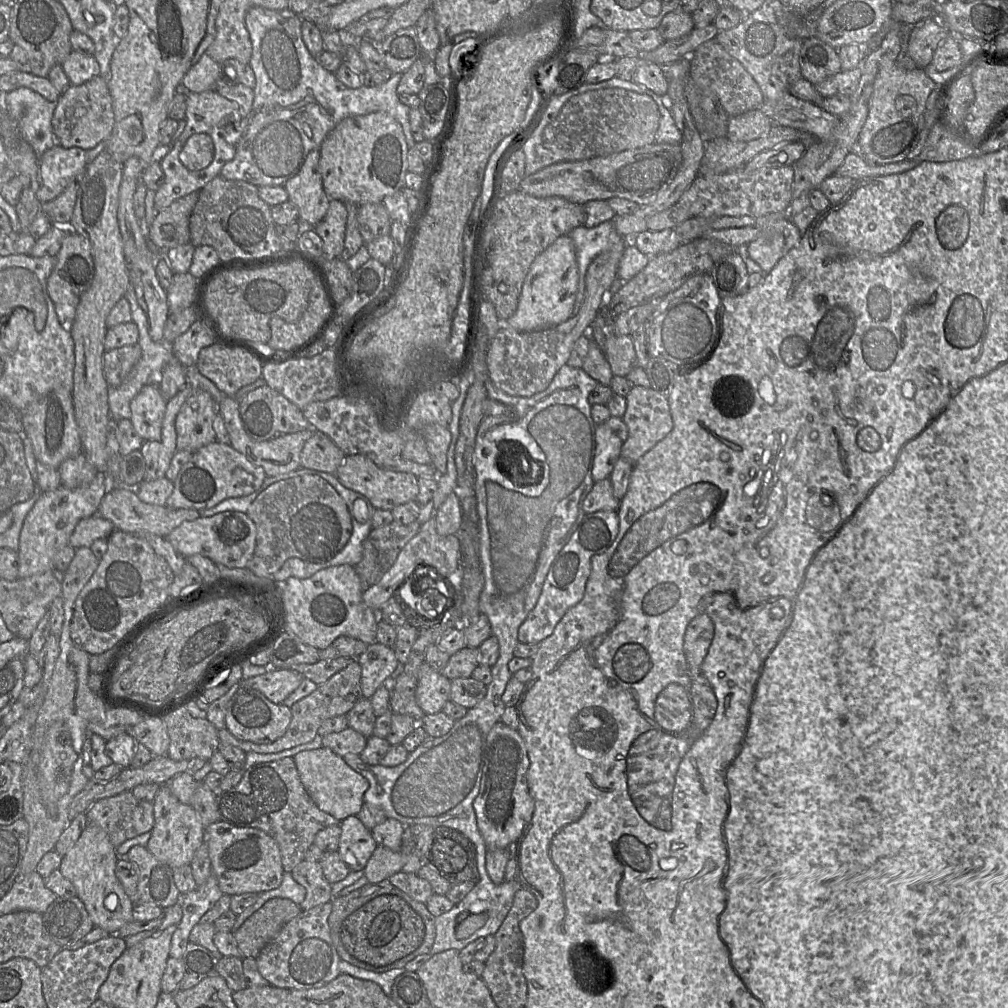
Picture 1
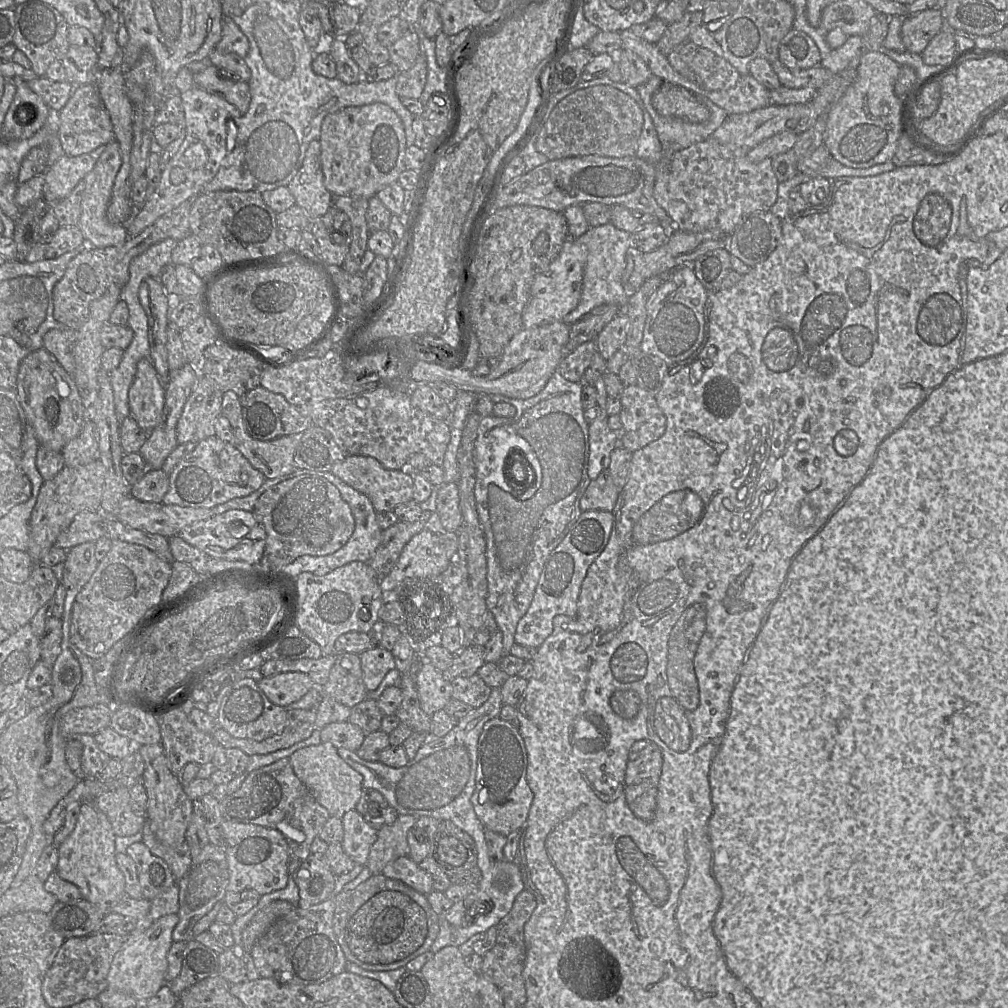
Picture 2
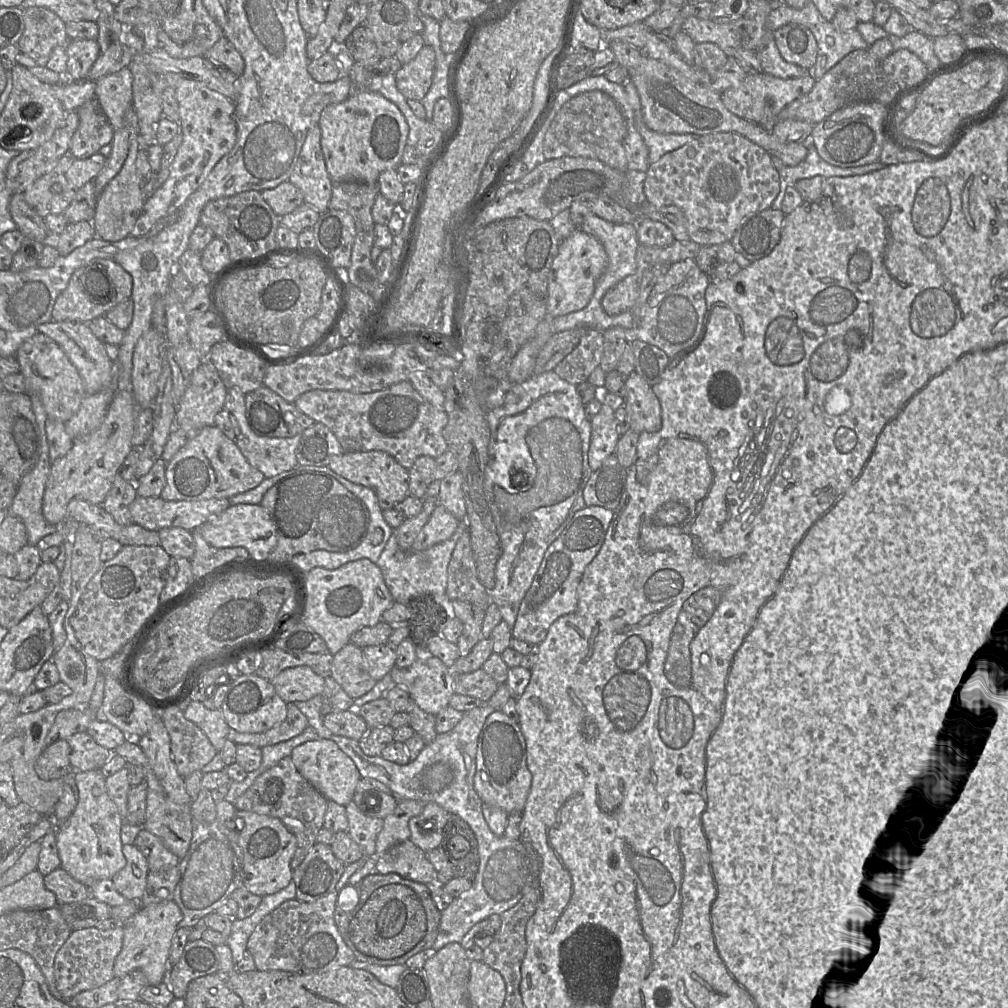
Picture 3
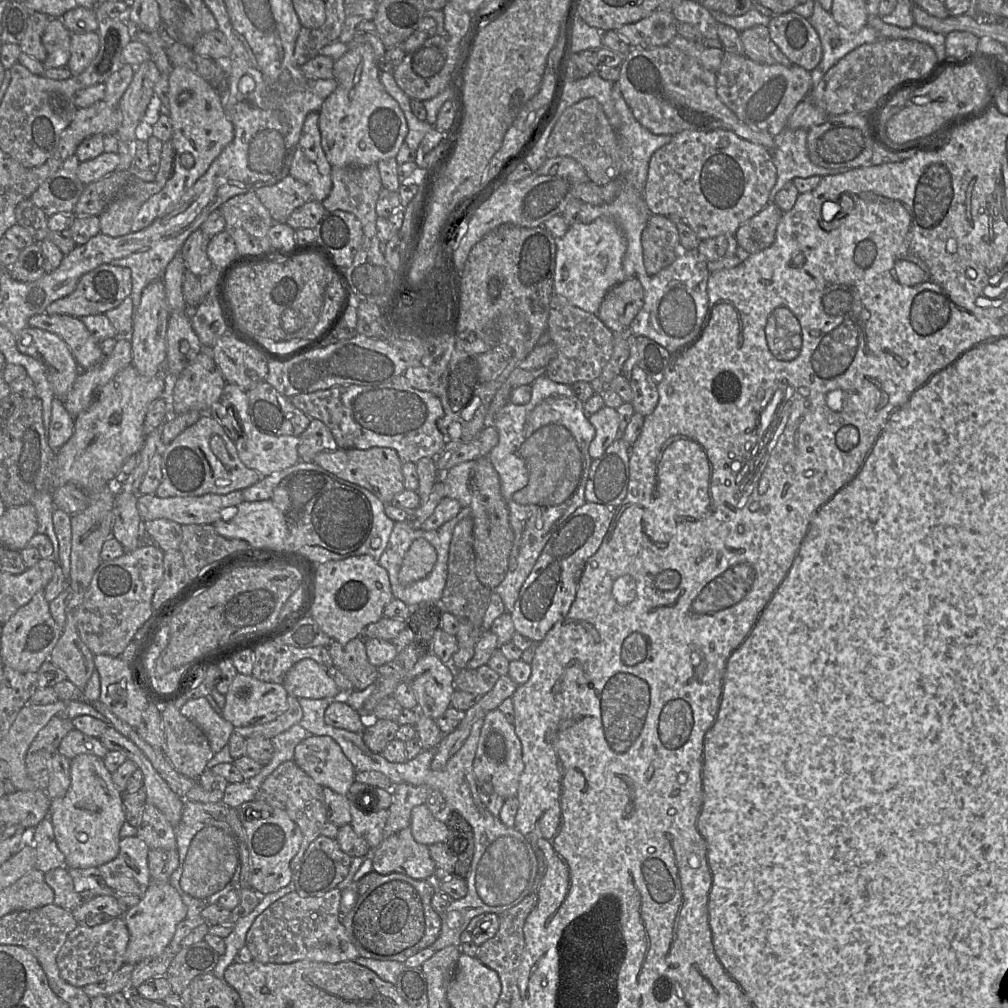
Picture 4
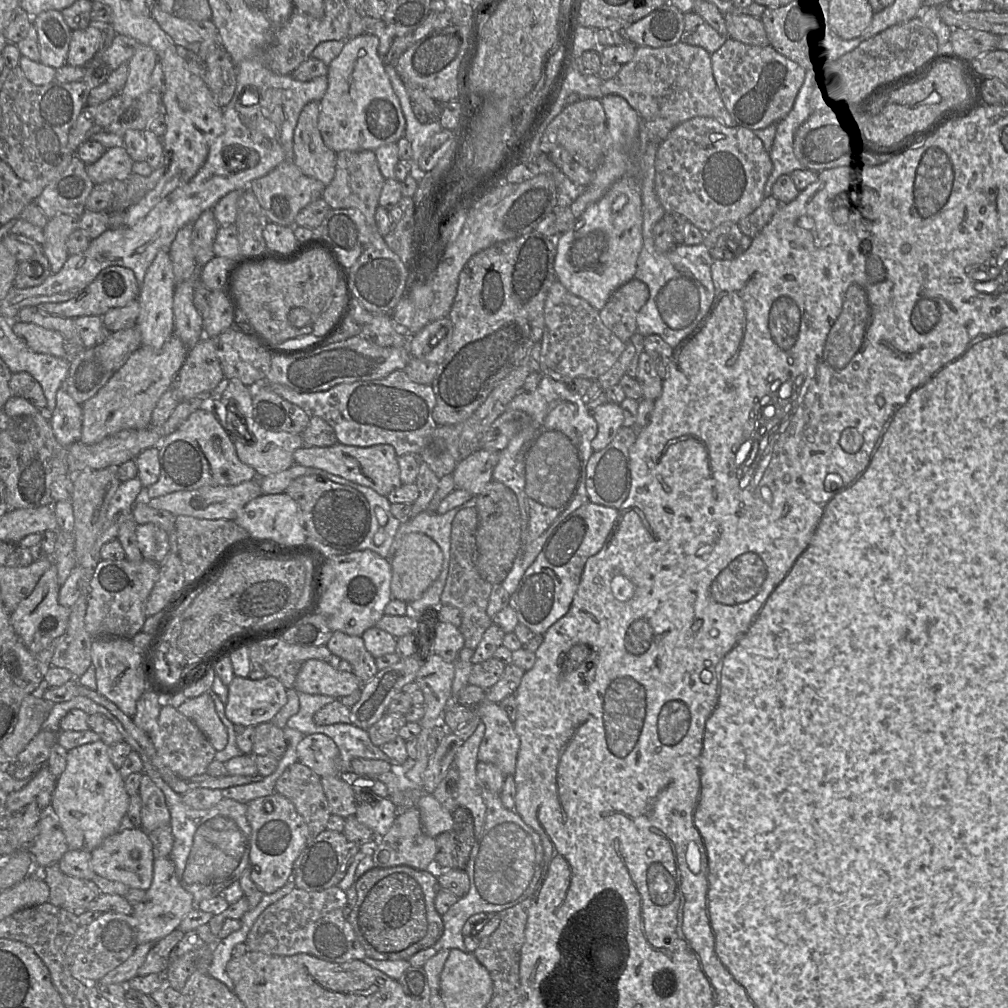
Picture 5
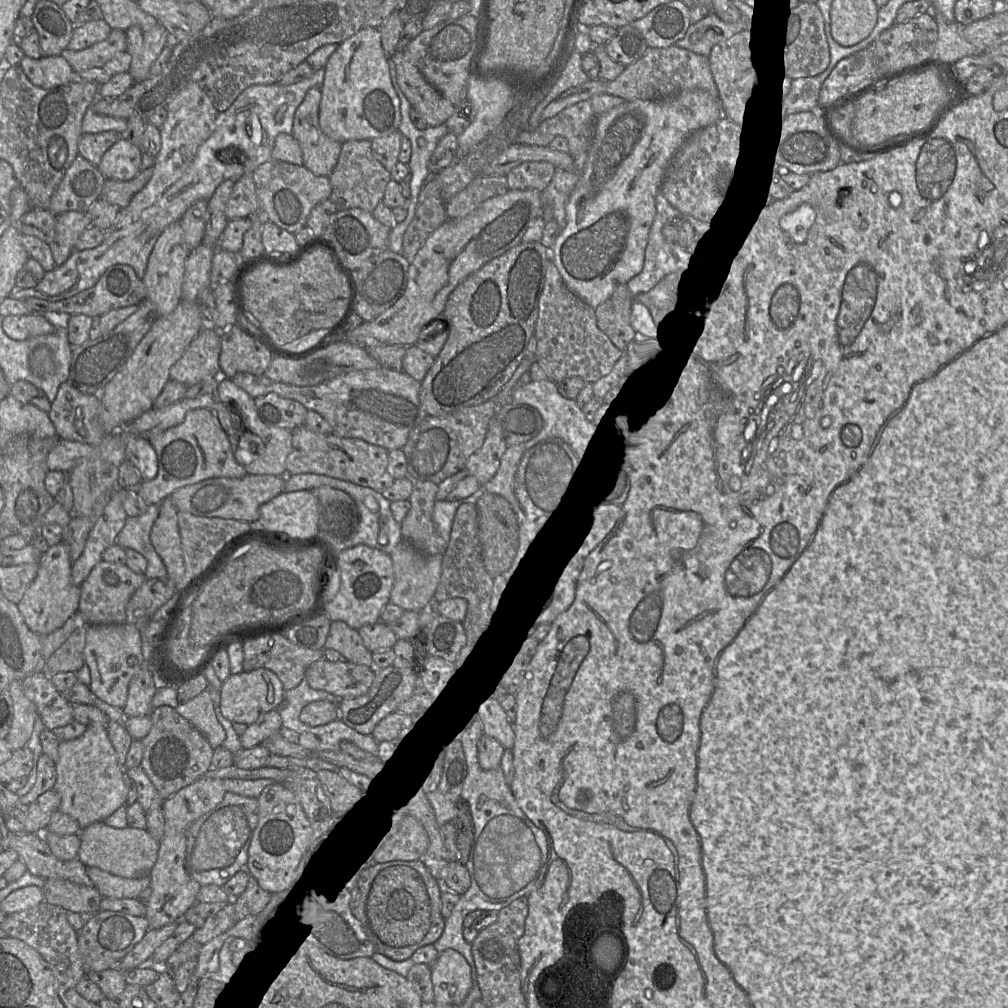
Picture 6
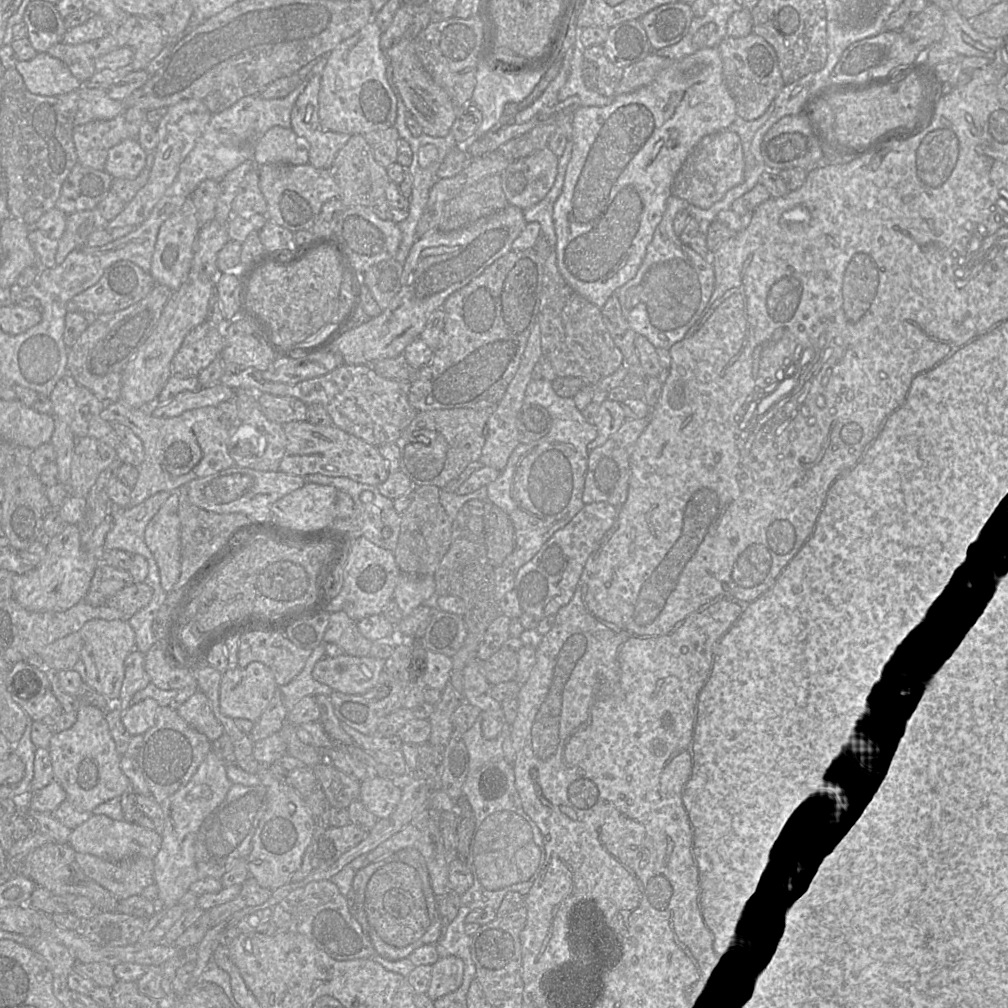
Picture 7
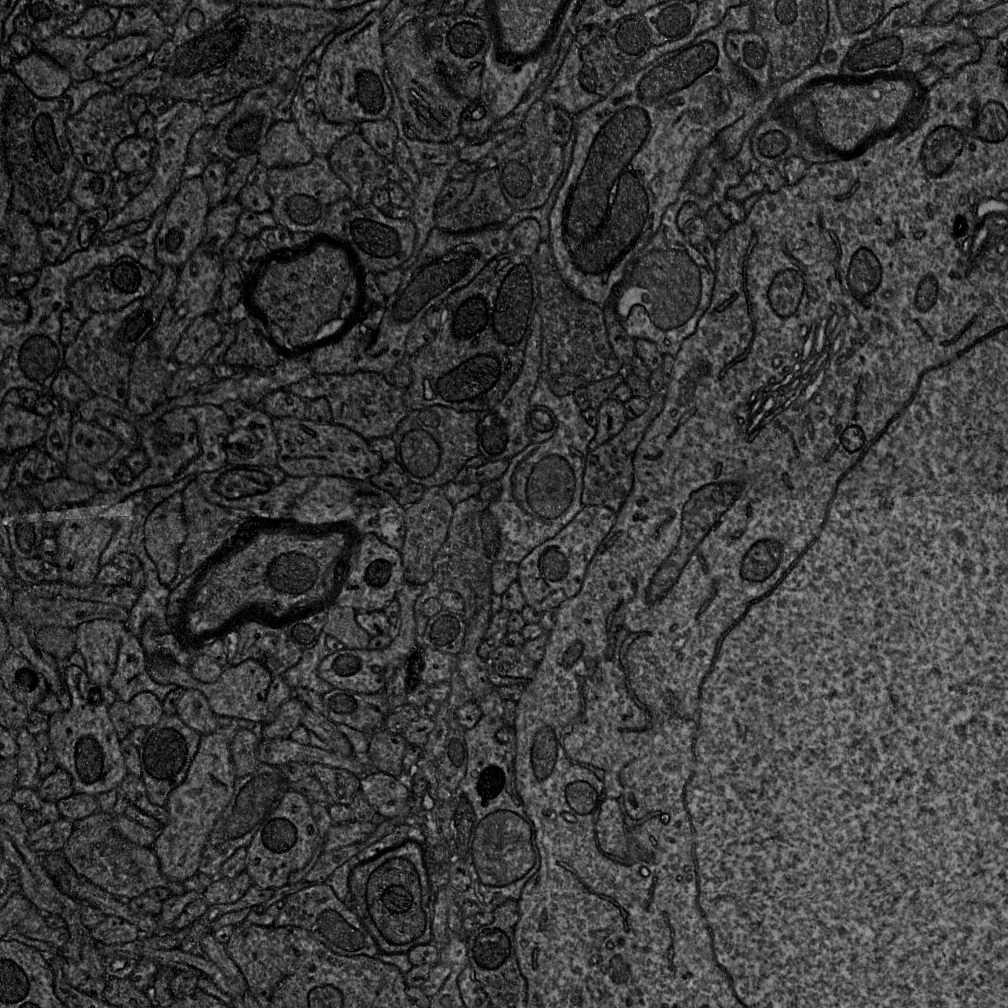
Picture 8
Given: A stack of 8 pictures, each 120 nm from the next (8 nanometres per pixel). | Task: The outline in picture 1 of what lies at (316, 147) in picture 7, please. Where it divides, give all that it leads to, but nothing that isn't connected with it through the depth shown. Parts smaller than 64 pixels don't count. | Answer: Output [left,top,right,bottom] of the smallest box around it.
[284,149,331,227]

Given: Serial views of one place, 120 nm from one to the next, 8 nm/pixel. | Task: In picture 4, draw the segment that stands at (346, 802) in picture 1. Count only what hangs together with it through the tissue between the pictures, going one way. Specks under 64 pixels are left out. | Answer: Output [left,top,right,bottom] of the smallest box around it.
[293,736,356,795]

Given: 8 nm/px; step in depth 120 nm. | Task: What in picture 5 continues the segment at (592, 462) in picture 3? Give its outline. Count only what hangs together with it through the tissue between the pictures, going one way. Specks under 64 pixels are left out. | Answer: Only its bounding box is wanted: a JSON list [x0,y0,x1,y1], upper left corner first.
[591,403,624,452]

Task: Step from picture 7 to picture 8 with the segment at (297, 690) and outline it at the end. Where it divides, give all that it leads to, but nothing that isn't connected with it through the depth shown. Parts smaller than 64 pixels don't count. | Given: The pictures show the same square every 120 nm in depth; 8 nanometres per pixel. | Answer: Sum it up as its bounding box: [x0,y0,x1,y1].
[282,631,335,695]

